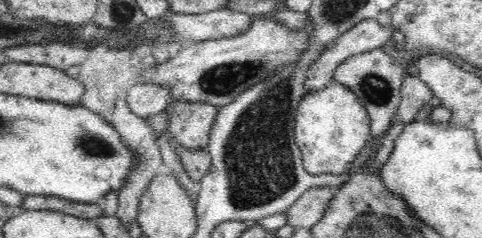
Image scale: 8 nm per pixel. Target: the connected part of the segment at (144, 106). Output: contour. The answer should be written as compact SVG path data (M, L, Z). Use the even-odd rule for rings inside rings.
M137 82L128 86L127 104L141 118L161 112L171 102L171 91L161 84Z

